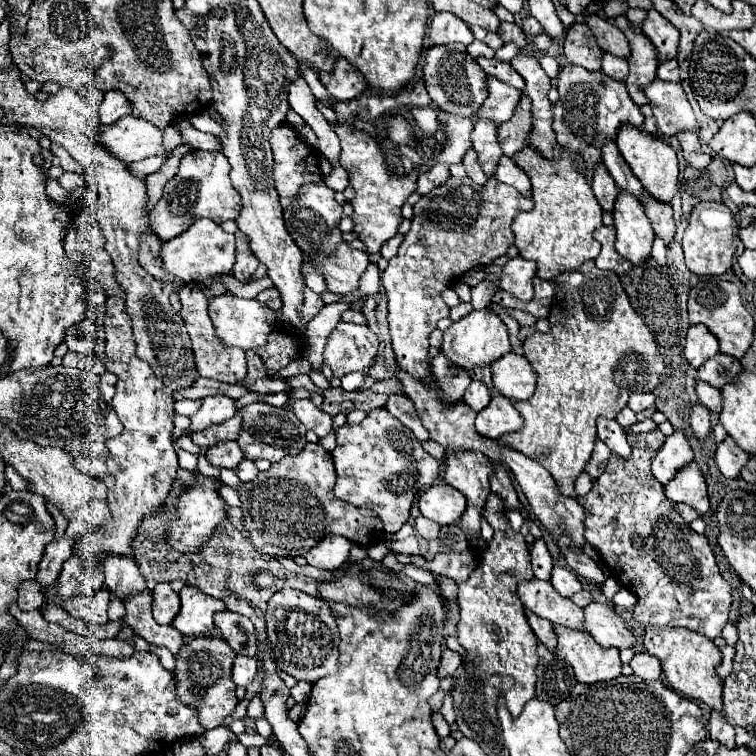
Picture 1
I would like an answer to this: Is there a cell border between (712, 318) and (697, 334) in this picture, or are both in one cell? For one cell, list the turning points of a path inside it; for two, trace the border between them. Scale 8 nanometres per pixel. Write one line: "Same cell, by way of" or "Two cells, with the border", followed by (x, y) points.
Two cells, with the border (690, 325), (705, 325), (715, 335), (715, 338), (719, 341), (719, 352)

